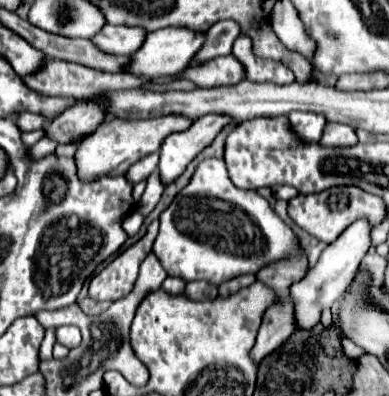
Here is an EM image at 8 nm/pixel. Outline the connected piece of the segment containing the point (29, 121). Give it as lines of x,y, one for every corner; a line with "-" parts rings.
21,114
19,118
17,118
17,126
23,130
23,132
29,132
29,130
41,130
43,126
45,126
45,116
41,118
39,114

